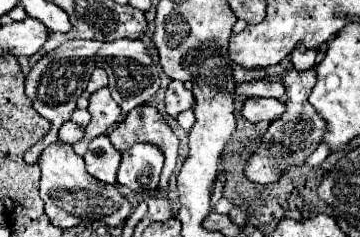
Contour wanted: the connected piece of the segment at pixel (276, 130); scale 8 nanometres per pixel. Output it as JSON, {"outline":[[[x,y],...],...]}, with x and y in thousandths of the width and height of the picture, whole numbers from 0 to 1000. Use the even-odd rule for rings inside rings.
{"outline":[[[808,291],[797,316],[792,316],[792,477],[786,494],[764,502],[742,561],[731,570],[725,586],[725,612],[719,629],[703,646],[697,679],[686,688],[681,705],[681,738],[692,764],[708,764],[708,772],[764,772],[775,755],[775,738],[808,705],[808,696],[842,696],[842,671],[853,654],[864,654],[864,637],[892,603],[892,578],[897,578],[897,553],[903,553],[903,519],[897,502],[881,485],[881,468],[864,451],[858,435],[858,401],[864,401],[864,376],[875,367],[875,300],[847,300],[847,308],[831,308],[819,291]]]}

